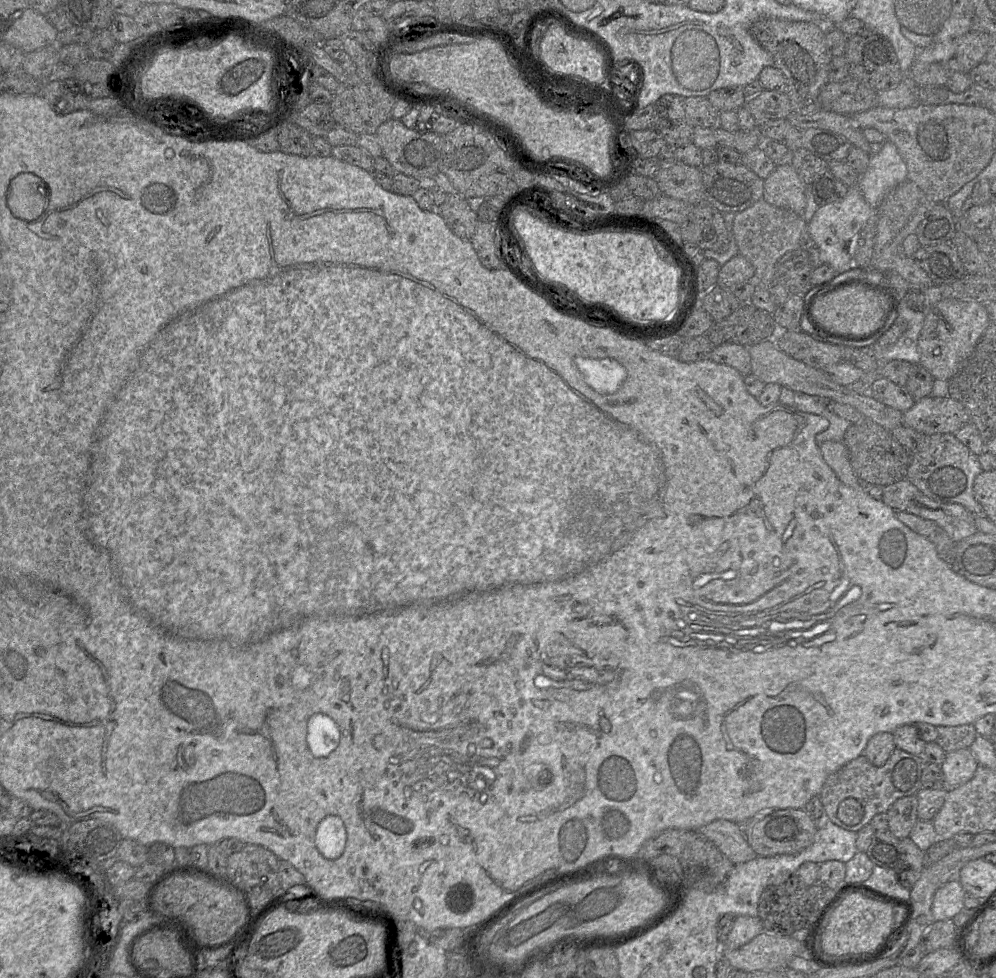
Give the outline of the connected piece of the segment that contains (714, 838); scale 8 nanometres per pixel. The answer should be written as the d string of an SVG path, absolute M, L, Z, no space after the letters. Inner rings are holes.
M719 819L697 831L715 844L733 864L743 863L758 856L735 822Z

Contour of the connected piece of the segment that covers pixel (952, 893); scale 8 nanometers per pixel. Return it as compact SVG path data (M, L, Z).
M952 879L940 887L933 899L933 921L952 920L964 909L965 890L958 879Z

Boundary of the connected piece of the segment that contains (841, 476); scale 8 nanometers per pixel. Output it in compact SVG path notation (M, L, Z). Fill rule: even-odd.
M826 441L819 448L824 461L843 484L860 487L861 481L853 471L848 449L843 441Z

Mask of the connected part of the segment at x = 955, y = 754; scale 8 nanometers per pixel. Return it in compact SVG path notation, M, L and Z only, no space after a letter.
M963 748L946 754L941 765L944 773L944 786L956 788L971 780L979 763L970 748Z

